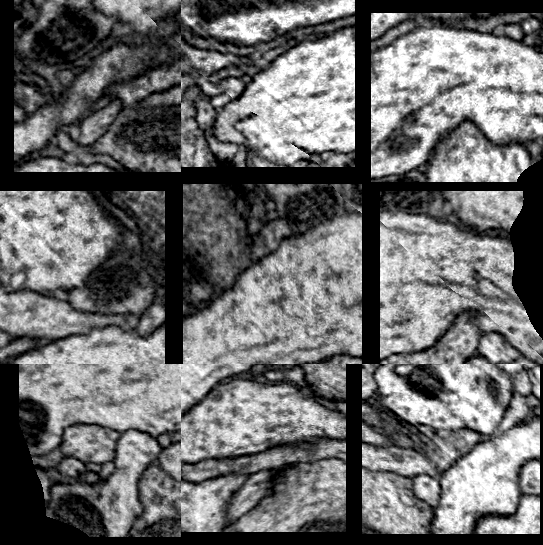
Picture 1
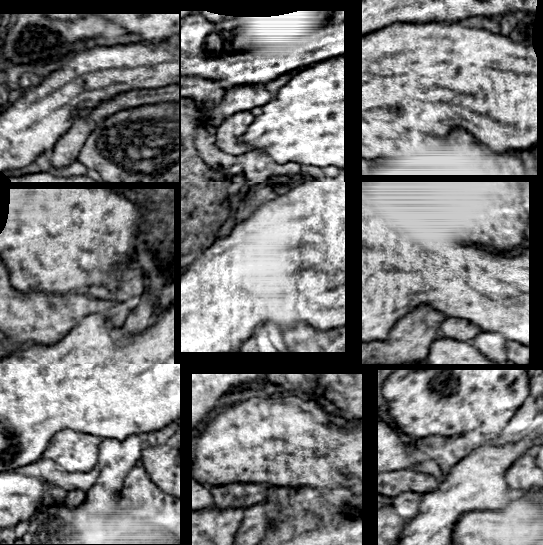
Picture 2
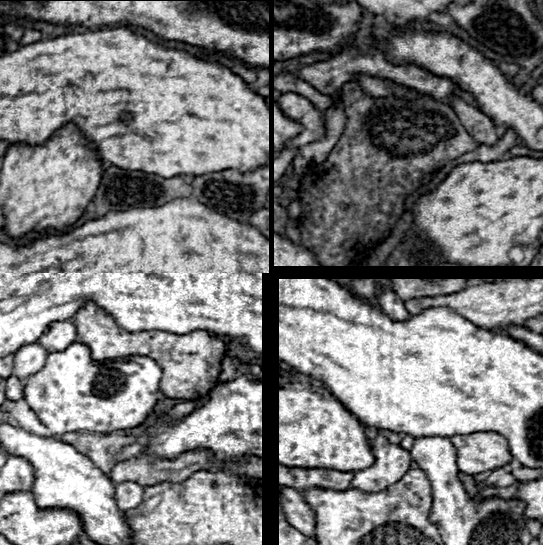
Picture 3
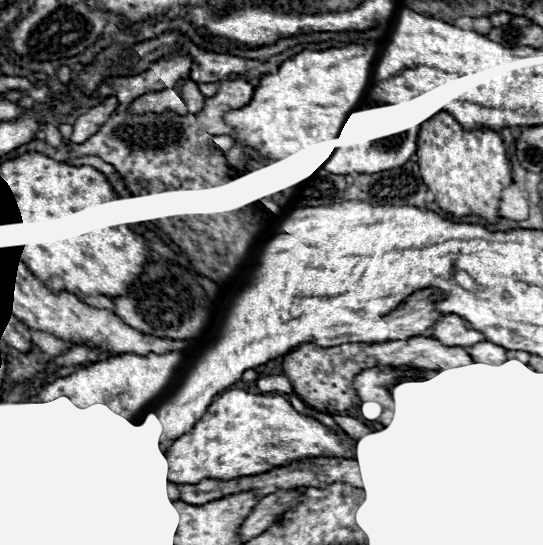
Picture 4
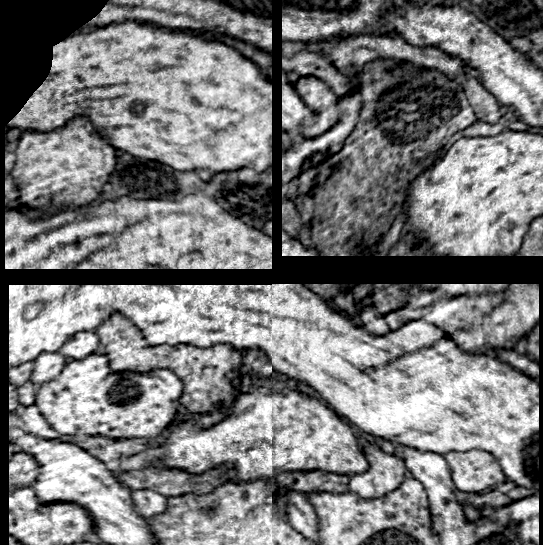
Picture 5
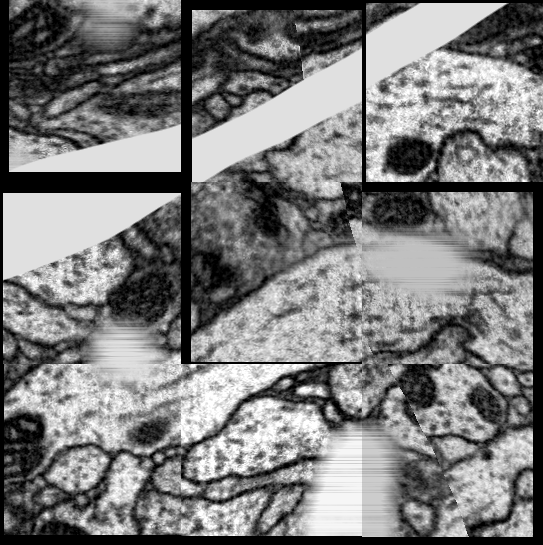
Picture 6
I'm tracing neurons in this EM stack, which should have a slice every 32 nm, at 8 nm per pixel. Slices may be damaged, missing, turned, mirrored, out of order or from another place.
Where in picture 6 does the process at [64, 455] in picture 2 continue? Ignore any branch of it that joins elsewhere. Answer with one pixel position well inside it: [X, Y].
[80, 470]

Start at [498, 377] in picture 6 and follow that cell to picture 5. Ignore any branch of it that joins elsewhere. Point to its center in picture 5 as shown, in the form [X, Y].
[48, 366]

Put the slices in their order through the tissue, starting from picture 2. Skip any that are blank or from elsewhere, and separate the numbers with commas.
2, 5, 3, 1, 4, 6

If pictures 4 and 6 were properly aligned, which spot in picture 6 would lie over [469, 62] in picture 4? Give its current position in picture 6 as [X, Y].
[501, 90]

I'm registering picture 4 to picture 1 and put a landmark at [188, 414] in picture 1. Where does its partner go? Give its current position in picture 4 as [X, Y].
[189, 432]

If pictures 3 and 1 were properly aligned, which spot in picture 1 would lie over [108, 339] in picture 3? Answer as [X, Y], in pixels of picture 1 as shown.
[445, 356]

